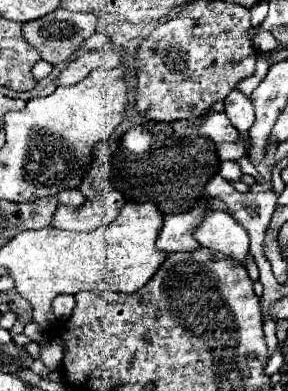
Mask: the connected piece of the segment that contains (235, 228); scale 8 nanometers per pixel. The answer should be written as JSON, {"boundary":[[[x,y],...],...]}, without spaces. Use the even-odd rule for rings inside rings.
{"boundary":[[[210,211],[210,215],[196,227],[194,235],[202,247],[220,251],[238,261],[238,265],[248,263],[248,231],[232,215]]]}

